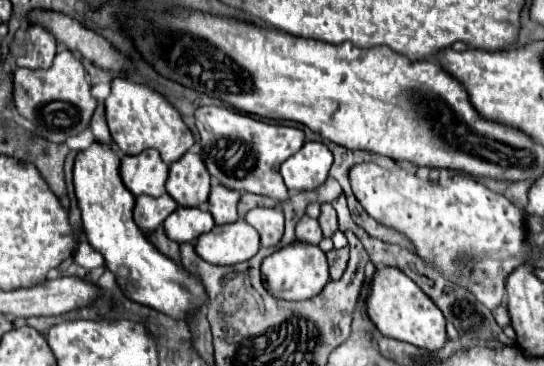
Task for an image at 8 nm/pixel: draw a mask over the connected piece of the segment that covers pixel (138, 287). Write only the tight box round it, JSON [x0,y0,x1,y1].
[74,142,208,318]

